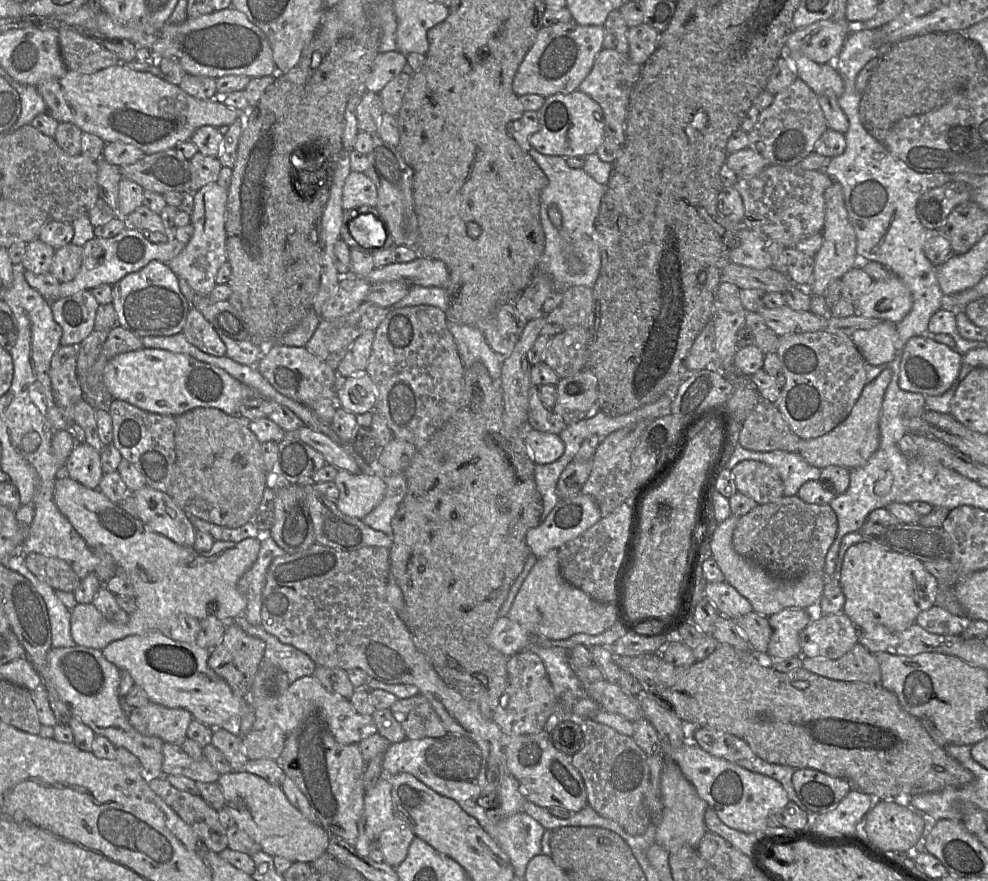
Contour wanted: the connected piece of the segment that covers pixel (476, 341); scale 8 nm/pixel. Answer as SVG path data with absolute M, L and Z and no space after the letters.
M449 321L448 328L454 337L464 367L481 362L489 371L490 376L499 380L501 357L492 350L479 328Z

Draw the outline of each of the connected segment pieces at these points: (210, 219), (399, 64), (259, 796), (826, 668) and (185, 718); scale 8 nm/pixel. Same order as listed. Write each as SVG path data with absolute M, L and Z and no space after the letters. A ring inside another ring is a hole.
M210 183L193 193L193 210L190 213L194 232L184 249L168 265L178 278L184 279L196 293L210 296L216 286L219 268L227 262L225 215L228 190Z
M398 50L378 52L371 71L365 79L364 89L379 94L392 78L402 72L406 63L406 55Z
M240 771L220 775L218 785L225 799L225 808L236 822L270 856L279 856L294 862L312 864L327 853L330 834L308 820L295 808L281 786L273 785L260 776Z
M860 643L838 659L802 657L802 668L838 681L881 684L882 679L876 655Z
M121 698L124 711L128 713L129 723L144 736L158 737L165 743L180 746L187 738L187 728L194 719L183 708L168 708L149 702L142 707L128 706Z

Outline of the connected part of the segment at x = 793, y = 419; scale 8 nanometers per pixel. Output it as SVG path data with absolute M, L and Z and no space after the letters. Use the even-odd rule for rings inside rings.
M825 331L783 335L779 337L776 354L781 360L786 381L775 405L791 430L803 440L820 437L842 423L858 401L863 388L868 384L867 361L851 337L847 335L837 335Z

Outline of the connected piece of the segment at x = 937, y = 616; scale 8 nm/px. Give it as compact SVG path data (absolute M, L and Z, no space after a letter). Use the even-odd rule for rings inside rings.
M937 605L921 612L916 623L926 631L938 635L961 636L970 626L972 619L957 616Z

